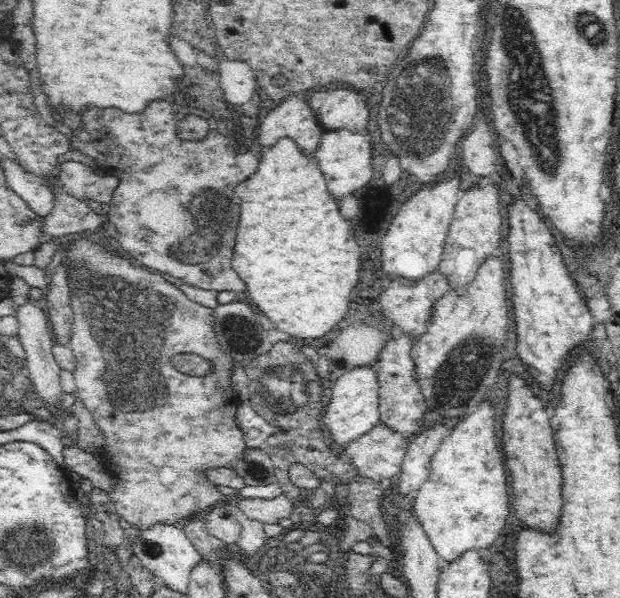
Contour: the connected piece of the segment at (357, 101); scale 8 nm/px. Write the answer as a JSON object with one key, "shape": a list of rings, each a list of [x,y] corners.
{"shape":[[[324,89],[309,93],[309,104],[325,130],[350,128],[352,131],[366,132],[369,123],[370,105],[366,105],[364,95],[352,89]]]}

